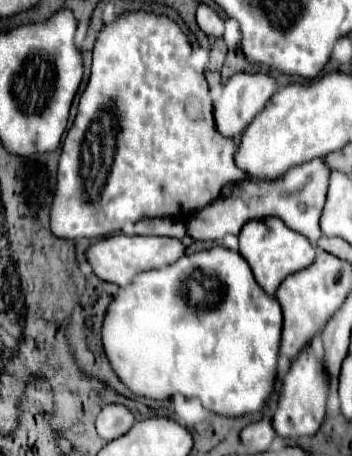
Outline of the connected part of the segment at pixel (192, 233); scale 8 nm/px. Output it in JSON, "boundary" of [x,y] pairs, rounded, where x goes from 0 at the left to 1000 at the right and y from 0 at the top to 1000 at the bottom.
{"boundary":[[[889,349],[878,357],[832,366],[815,384],[770,401],[719,401],[719,397],[668,397],[634,410],[622,436],[594,445],[588,454],[554,463],[531,485],[531,515],[554,529],[622,529],[634,515],[662,511],[679,515],[685,498],[713,480],[759,480],[793,476],[815,498],[866,515],[884,533],[901,533],[912,520],[906,476],[923,445],[929,397],[935,397],[935,366],[918,349]]]}

